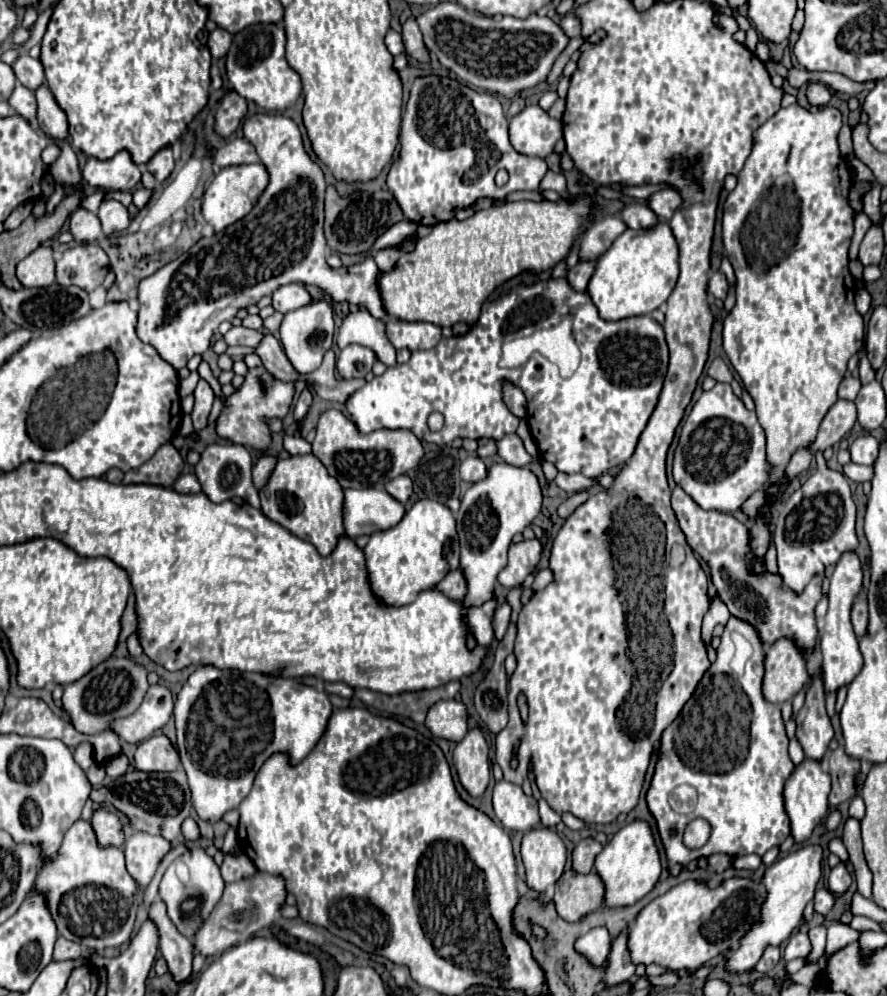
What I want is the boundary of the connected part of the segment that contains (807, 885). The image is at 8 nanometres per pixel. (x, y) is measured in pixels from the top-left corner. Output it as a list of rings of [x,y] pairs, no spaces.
[[[804,846],[788,854],[786,858],[778,860],[766,870],[762,882],[768,888],[768,898],[760,910],[762,922],[754,924],[754,928],[742,938],[740,948],[728,954],[728,968],[732,972],[738,974],[738,972],[754,968],[768,944],[780,946],[780,942],[792,934],[792,930],[798,926],[802,918],[806,904],[814,898],[814,890],[820,880],[820,874],[822,874],[822,848],[820,846]]]

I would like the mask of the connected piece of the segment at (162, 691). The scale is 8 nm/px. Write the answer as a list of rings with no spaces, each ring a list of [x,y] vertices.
[[[156,684],[150,686],[142,706],[132,716],[114,720],[110,728],[124,742],[138,744],[148,740],[156,730],[164,728],[170,718],[172,718],[172,694],[166,686]]]

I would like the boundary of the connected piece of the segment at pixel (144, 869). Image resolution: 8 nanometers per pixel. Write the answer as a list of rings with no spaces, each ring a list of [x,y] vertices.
[[[134,832],[126,842],[126,868],[138,886],[148,886],[156,868],[170,852],[170,842],[162,836],[150,836],[148,832]]]

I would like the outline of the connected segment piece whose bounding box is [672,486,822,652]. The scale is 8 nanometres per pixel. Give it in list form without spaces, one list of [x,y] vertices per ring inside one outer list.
[[[678,486],[672,490],[672,510],[692,550],[708,562],[710,578],[718,590],[718,596],[726,602],[732,616],[750,622],[758,630],[764,644],[772,644],[774,640],[786,636],[794,640],[804,652],[814,648],[818,638],[814,608],[822,598],[822,576],[814,576],[812,582],[804,588],[804,592],[796,596],[792,590],[784,588],[780,576],[772,576],[768,572],[762,576],[754,576],[748,572],[748,528],[738,518],[724,512],[704,512]]]

